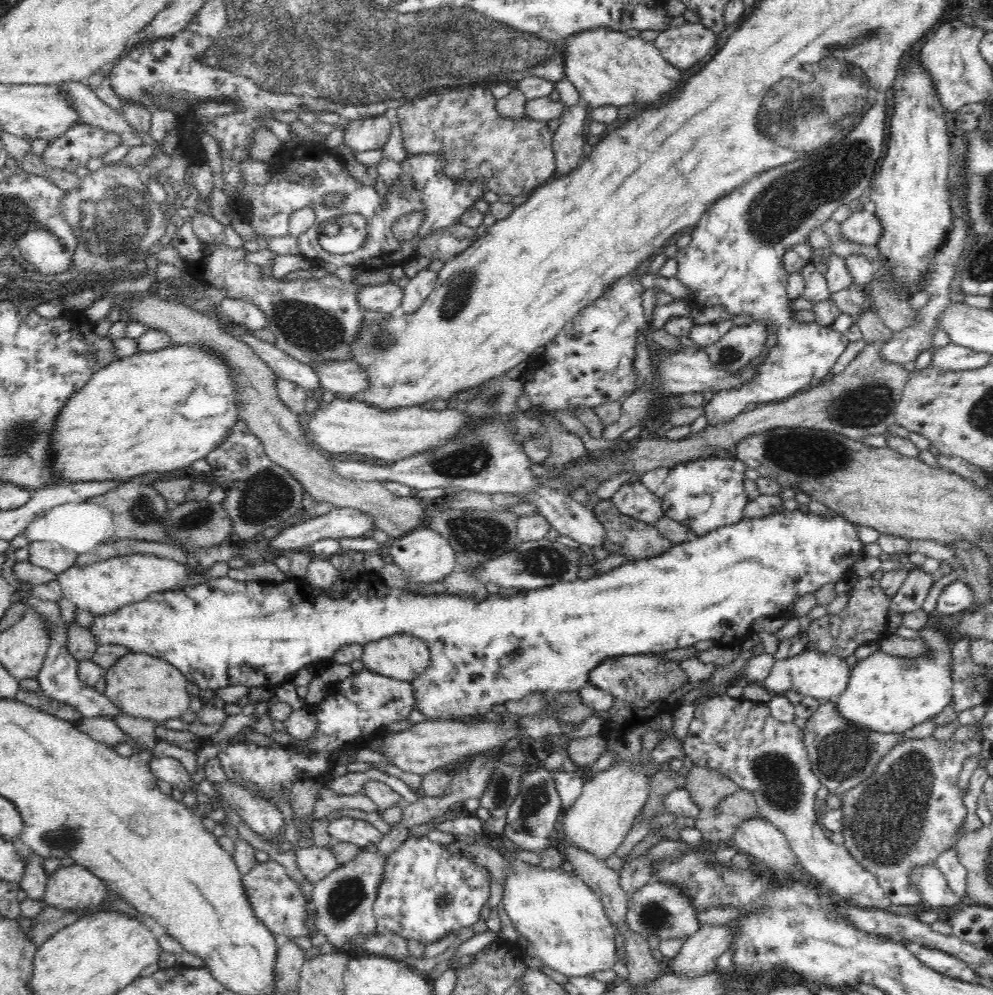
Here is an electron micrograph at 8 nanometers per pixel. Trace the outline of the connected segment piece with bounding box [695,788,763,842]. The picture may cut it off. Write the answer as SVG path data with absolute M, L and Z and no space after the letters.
M739 788L736 794L726 796L714 811L701 809L695 819L695 828L700 830L705 842L724 842L732 839L736 828L750 818L763 816L753 794Z

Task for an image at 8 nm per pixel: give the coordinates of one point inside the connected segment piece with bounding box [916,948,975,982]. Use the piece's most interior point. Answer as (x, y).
(940, 961)

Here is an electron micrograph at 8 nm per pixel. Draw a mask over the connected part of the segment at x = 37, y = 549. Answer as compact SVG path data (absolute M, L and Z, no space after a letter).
M50 542L30 543L29 561L58 575L75 565L78 553L55 547Z

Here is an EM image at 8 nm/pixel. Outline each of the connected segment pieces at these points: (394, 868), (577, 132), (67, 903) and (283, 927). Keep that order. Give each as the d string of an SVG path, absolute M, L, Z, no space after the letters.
M426 835L408 837L398 850L387 856L384 868L383 884L379 887L374 906L379 935L394 934L402 936L406 941L416 940L425 945L448 938L452 932L458 936L464 927L472 927L478 922L480 912L489 900L492 876L485 868L462 854L450 851L446 845L428 839Z
M585 103L569 106L559 116L560 125L552 137L555 168L560 174L572 172L584 158L584 120L589 107Z
M73 863L70 866L59 865L58 869L49 875L45 890L44 900L49 906L60 908L61 910L80 910L85 915L94 913L94 908L102 904L102 900L108 898L110 891L104 882L100 881L86 867Z
M268 860L256 864L248 875L243 875L242 882L248 899L253 905L256 919L268 927L273 935L280 934L291 939L312 937L314 933L318 932L315 926L311 929L307 926L309 915L312 915L315 920L317 918L313 901L304 896L300 884L294 882L286 873L284 866L278 862Z

